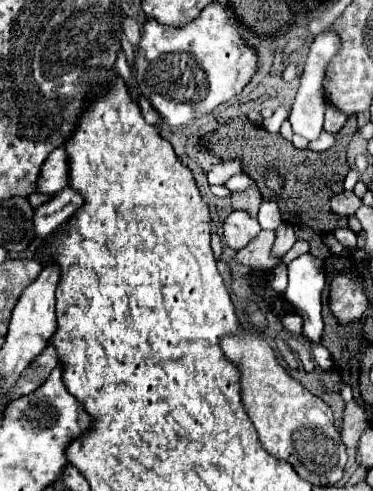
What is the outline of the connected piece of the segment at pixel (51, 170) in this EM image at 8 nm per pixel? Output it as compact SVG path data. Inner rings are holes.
M56 148L44 162L42 166L42 174L38 178L38 192L40 194L56 194L62 188L68 186L68 158L64 156L64 148Z

